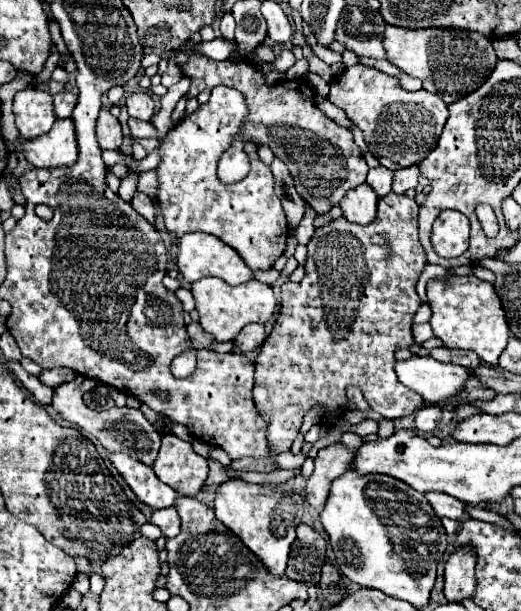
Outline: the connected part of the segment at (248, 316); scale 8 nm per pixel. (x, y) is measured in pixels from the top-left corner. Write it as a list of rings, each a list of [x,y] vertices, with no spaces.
[[[200,278],[192,284],[192,294],[196,300],[196,310],[200,312],[200,326],[210,332],[218,342],[234,340],[238,332],[250,322],[266,324],[276,308],[272,286],[258,280],[248,280],[244,284],[230,286],[220,278]]]

